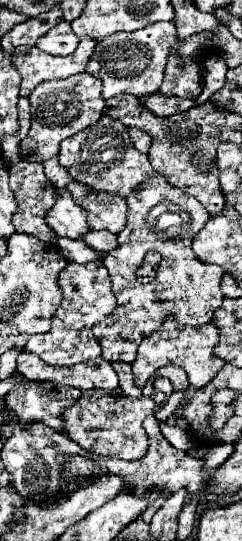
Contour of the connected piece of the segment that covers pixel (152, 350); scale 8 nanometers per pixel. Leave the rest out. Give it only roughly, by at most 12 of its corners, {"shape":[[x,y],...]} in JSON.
{"shape":[[165,317],[133,361],[142,388],[155,369],[177,365],[205,387],[225,365],[219,329]]}

